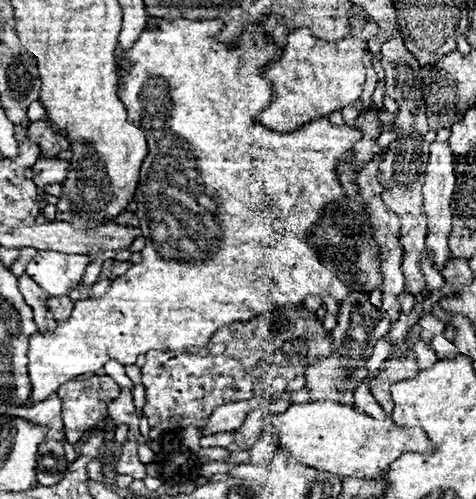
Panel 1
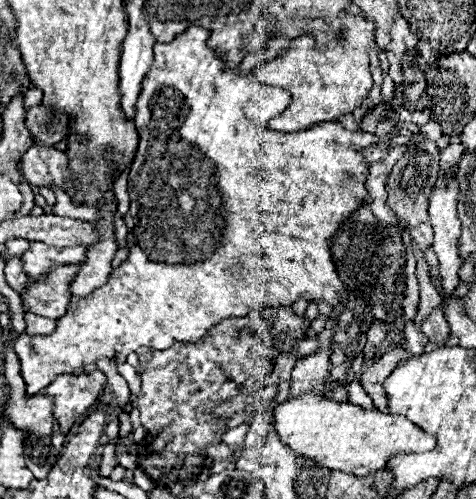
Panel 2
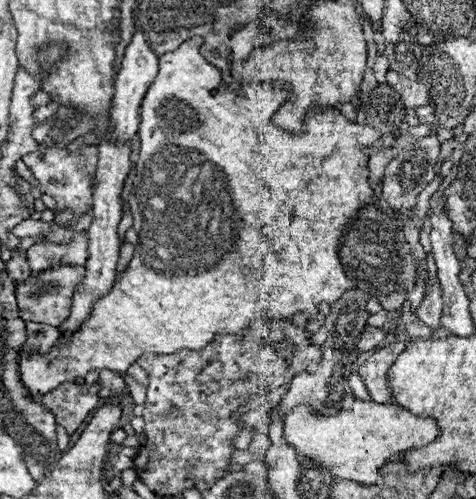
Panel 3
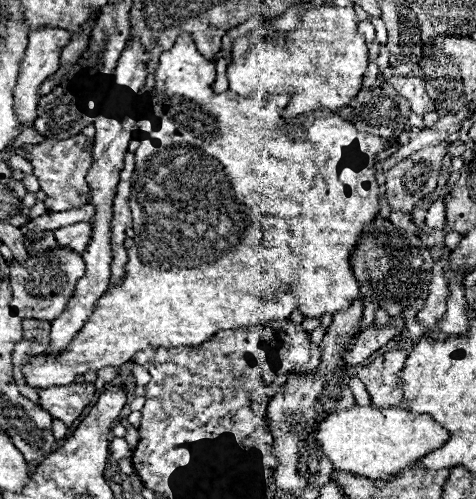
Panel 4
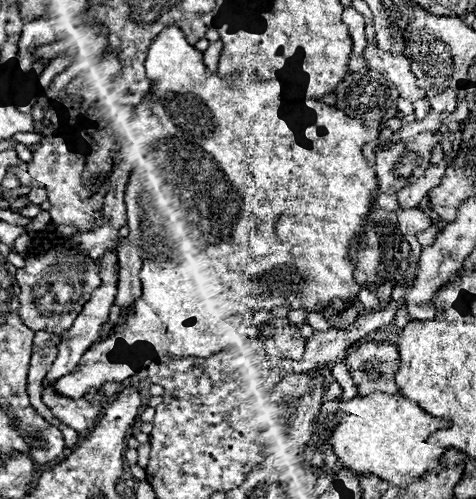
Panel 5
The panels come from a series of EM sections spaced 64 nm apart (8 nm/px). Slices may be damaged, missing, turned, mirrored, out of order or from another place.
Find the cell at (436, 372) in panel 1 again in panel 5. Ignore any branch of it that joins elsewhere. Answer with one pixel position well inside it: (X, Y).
(454, 367)

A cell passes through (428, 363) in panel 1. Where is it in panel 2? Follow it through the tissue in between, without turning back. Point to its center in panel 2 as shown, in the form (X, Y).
(416, 342)

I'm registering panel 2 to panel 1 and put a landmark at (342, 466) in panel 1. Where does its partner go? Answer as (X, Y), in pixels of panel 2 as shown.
(333, 460)

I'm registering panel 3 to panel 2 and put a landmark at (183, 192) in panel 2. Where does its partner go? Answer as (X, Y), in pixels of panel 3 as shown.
(185, 198)

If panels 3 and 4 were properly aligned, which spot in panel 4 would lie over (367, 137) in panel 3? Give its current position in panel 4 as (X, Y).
(369, 143)

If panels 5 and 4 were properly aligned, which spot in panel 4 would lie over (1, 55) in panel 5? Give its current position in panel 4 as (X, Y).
(8, 56)

